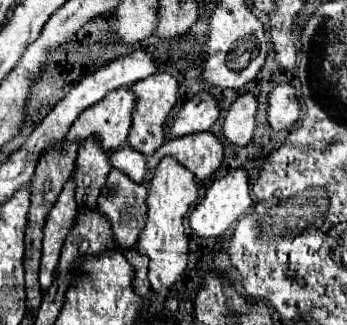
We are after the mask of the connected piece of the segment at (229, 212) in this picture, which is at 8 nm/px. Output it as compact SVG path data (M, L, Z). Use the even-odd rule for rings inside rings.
M234 170L228 172L224 178L214 180L204 198L196 204L196 208L192 210L188 222L192 232L198 238L210 238L210 236L222 236L230 224L234 224L238 218L242 218L252 206L252 198L250 198L250 188L248 188L248 174L244 170Z

